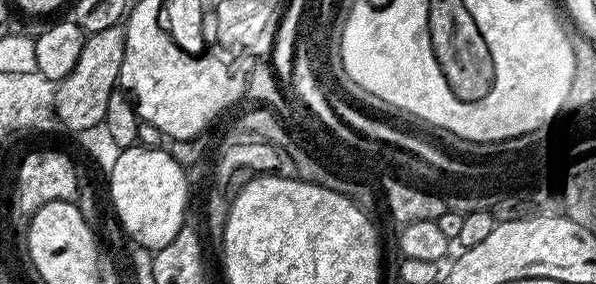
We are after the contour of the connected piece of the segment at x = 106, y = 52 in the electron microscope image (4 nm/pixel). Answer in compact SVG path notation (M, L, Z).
M123 25L105 28L89 33L78 56L78 64L65 78L61 78L56 88L56 116L59 125L79 132L94 128L106 116L106 100L118 88L122 72L122 56L126 54L126 36Z

